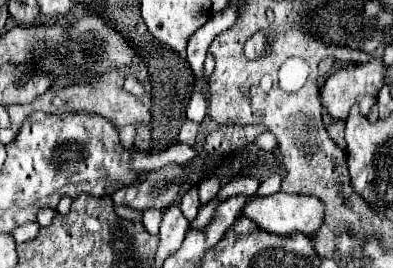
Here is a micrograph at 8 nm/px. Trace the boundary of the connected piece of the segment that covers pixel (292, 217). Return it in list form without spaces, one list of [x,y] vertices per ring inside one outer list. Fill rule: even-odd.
[[[272,194],[266,198],[250,198],[246,202],[246,206],[242,208],[240,216],[254,220],[254,224],[262,230],[268,230],[270,234],[278,234],[278,236],[286,236],[286,234],[294,234],[294,232],[302,232],[306,236],[312,236],[322,220],[324,220],[324,204],[314,198],[314,196],[296,196],[296,194]]]

